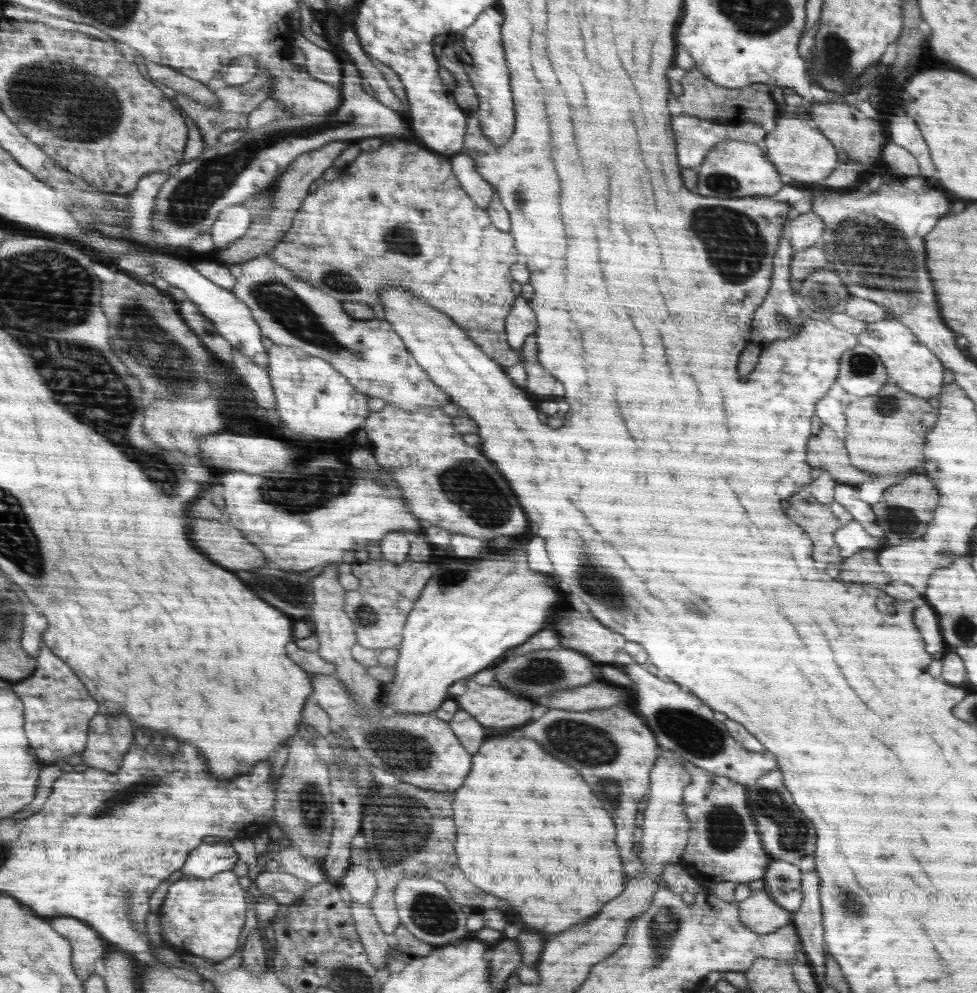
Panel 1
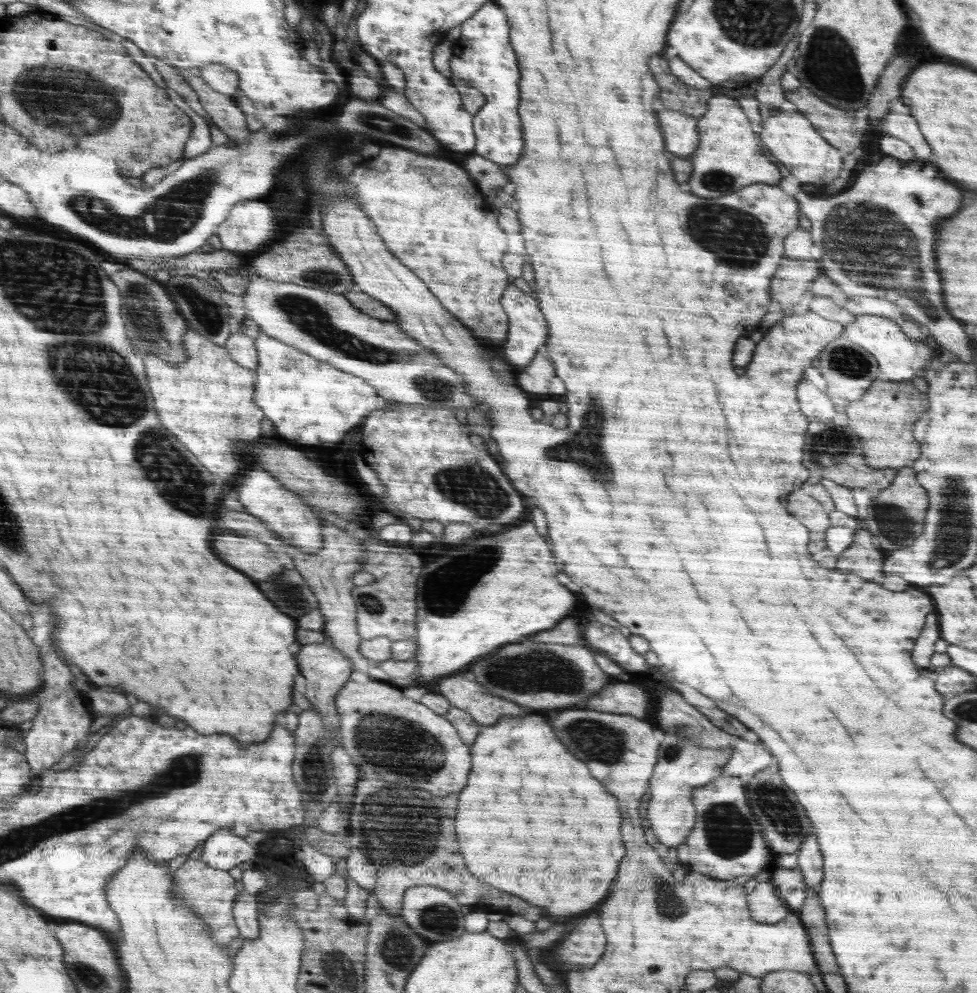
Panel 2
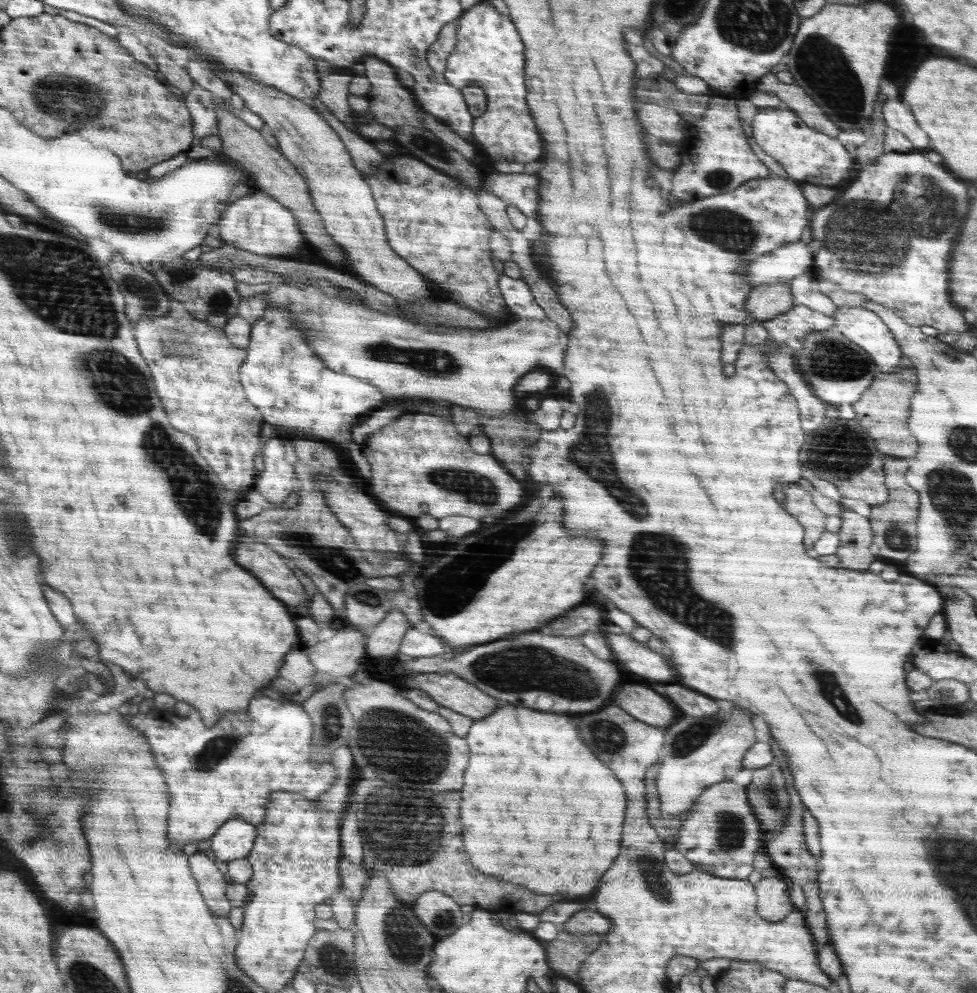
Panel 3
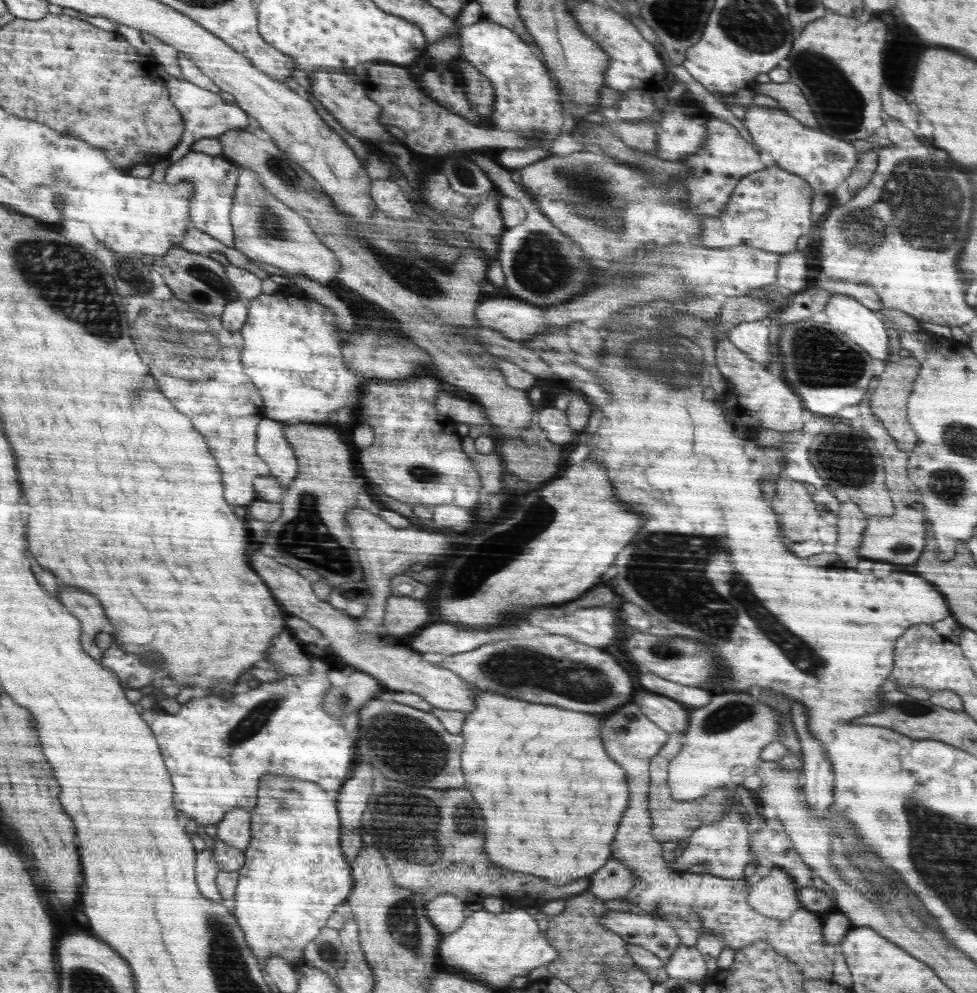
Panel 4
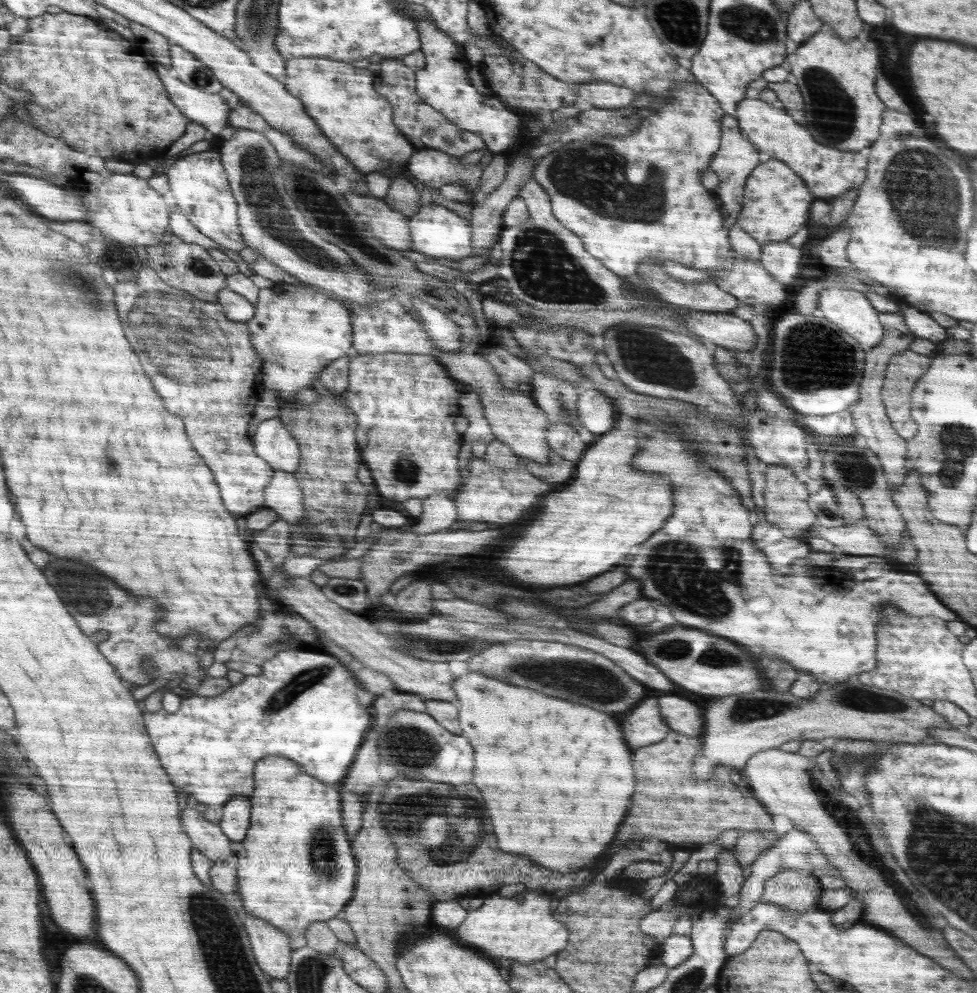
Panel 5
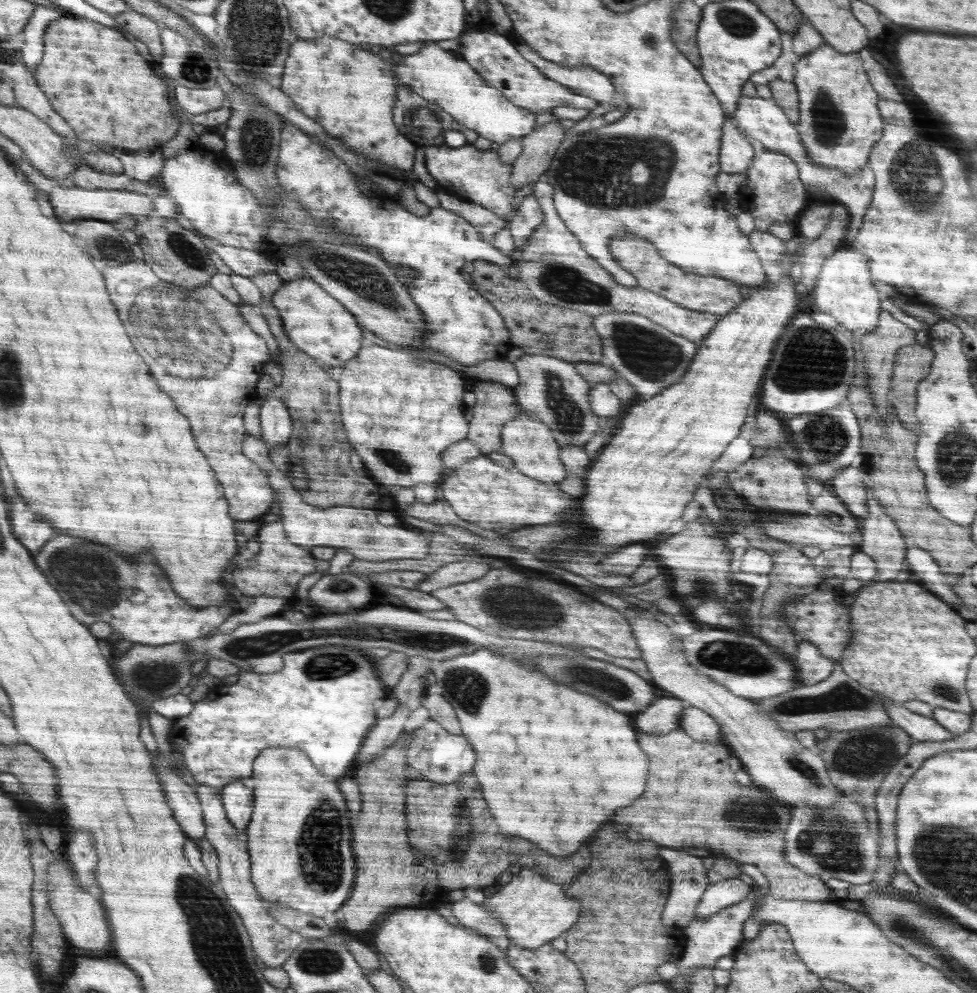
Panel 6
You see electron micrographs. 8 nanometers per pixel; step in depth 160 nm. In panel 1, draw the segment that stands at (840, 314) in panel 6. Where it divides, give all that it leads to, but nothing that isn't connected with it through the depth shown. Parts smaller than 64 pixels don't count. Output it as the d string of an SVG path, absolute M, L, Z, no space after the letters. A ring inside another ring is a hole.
M892 318L869 322L864 332L857 334L859 345L868 347L875 352L886 367L890 380L910 394L928 399L939 396L944 386L944 368L938 362L933 352L918 342L918 337L912 331Z

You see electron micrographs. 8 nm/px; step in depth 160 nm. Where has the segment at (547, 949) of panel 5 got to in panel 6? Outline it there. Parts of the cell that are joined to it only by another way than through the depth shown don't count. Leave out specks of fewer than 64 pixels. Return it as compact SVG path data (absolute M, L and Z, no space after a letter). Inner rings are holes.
M522 867L514 872L510 882L486 898L484 906L491 915L503 922L510 943L525 949L538 949L574 928L581 919L583 902L566 894L560 883L552 882L528 867Z

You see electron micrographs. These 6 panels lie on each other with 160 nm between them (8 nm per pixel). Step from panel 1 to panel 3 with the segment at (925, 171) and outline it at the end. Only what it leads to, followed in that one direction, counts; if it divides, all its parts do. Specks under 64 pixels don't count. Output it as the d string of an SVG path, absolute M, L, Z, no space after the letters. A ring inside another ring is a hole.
M888 98L884 102L884 114L882 118L886 120L886 124L890 128L900 130L902 134L906 134L906 138L914 144L914 148L922 150L930 146L930 138L924 134L924 130L920 130L920 126L916 124L914 114L896 98Z

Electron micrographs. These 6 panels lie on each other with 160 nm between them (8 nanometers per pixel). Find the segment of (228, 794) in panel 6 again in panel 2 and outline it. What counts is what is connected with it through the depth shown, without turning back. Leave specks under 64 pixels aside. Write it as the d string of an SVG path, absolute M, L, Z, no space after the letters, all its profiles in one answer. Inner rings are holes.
M220 829L207 838L203 847L200 859L208 863L208 866L220 870L228 871L230 868L236 868L246 860L255 860L254 856L256 856L254 843L248 844L244 837L226 829Z

